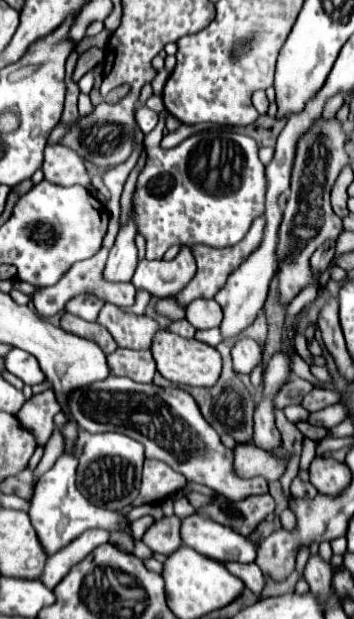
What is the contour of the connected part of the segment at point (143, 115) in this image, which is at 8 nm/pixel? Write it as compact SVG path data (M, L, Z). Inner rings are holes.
M139 106L137 112L135 112L135 120L137 120L137 126L143 130L143 134L149 134L157 126L159 114L153 112L153 110L149 110L147 106L143 106L143 108Z

